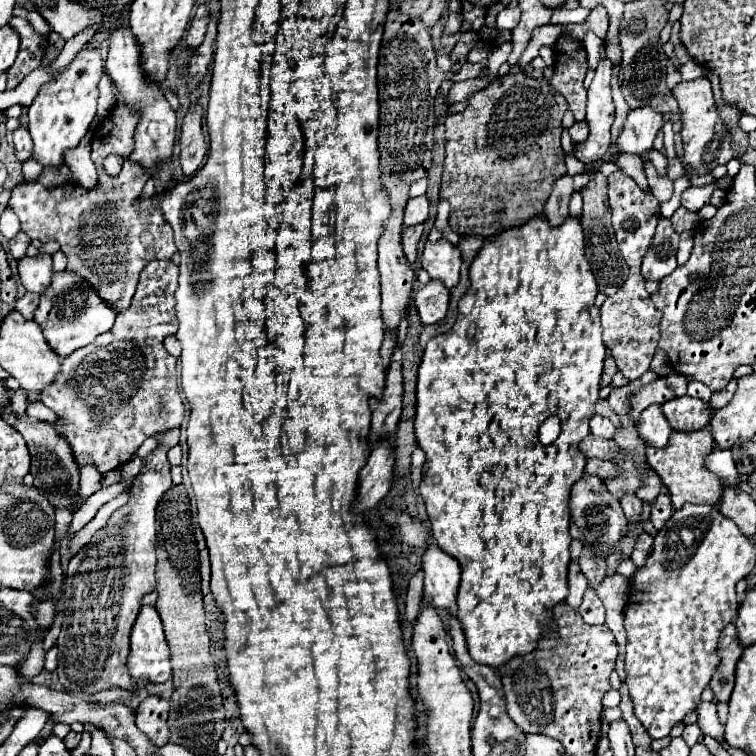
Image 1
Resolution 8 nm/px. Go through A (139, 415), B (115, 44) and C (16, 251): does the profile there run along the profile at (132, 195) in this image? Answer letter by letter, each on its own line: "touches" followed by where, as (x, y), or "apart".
A: touches (130, 301)
B: touches (134, 137)
C: touches (26, 234)

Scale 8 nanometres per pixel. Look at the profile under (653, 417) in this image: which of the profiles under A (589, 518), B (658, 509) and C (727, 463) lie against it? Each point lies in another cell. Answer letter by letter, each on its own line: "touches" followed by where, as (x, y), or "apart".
A: apart
B: apart
C: apart

